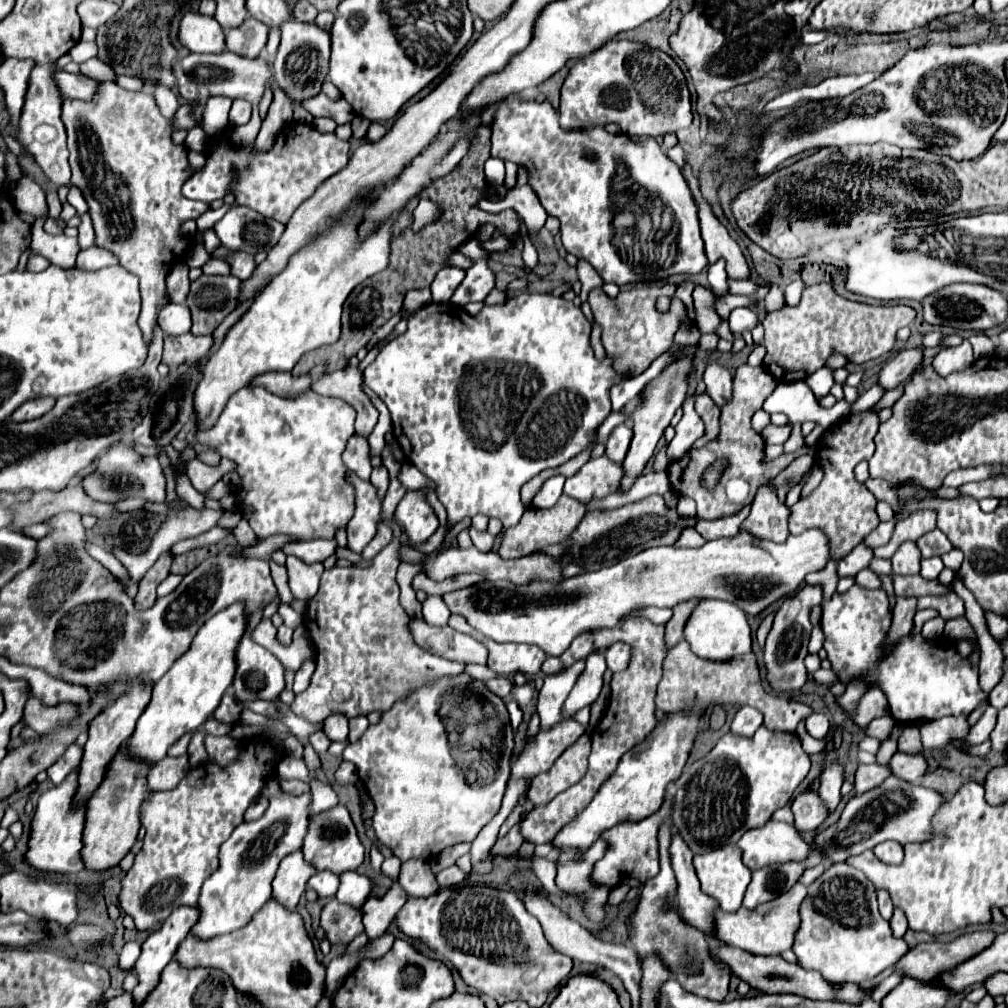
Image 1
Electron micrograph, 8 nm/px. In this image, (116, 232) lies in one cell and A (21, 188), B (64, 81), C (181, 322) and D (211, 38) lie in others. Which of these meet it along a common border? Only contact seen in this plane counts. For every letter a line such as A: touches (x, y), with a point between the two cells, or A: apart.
A: apart
B: touches (82, 99)
C: touches (158, 314)
D: apart

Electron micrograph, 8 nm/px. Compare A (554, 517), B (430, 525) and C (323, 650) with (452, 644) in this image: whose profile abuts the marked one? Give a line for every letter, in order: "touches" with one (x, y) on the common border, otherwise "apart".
A: apart
B: apart
C: touches (431, 652)

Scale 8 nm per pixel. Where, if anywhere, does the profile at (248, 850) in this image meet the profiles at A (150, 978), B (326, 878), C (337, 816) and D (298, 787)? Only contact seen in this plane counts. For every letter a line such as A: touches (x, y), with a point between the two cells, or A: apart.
A: touches (195, 920)
B: apart
C: touches (306, 831)
D: touches (288, 791)

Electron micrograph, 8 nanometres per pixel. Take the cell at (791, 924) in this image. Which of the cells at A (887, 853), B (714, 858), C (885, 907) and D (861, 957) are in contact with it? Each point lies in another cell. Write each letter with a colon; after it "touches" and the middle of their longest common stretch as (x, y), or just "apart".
A: apart
B: touches (729, 911)
C: apart
D: touches (799, 917)

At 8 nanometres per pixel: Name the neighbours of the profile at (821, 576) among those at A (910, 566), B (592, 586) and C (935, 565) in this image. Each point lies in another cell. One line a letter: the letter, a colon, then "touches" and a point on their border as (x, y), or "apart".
A: apart
B: touches (815, 570)
C: apart

